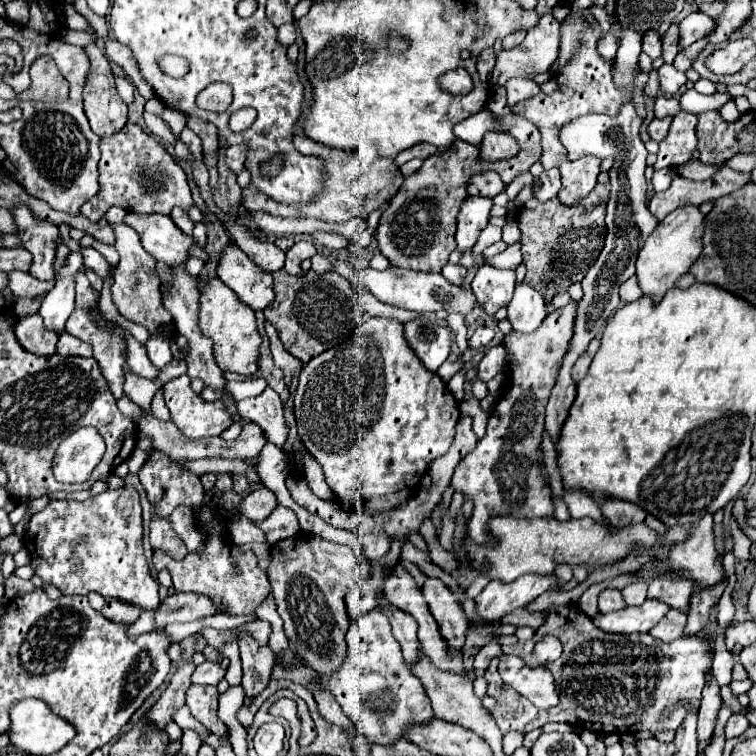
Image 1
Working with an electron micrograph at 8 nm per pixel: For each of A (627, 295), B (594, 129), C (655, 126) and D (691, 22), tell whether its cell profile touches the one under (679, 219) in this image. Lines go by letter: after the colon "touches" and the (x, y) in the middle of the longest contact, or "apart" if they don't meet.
A: touches (639, 285)
B: touches (642, 247)
C: apart
D: apart

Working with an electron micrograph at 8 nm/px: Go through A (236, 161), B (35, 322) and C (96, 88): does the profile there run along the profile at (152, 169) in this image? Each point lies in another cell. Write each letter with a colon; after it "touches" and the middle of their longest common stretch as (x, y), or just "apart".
A: apart
B: apart
C: touches (116, 132)

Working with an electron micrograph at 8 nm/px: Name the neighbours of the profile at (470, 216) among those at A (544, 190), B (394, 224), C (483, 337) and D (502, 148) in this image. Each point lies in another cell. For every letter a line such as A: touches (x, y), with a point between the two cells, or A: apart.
A: apart
B: touches (456, 222)
C: apart
D: apart

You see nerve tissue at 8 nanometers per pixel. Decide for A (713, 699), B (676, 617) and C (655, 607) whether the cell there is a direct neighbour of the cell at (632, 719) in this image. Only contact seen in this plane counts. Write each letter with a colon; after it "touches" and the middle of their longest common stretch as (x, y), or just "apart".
A: touches (703, 687)
B: touches (662, 640)
C: touches (615, 633)

